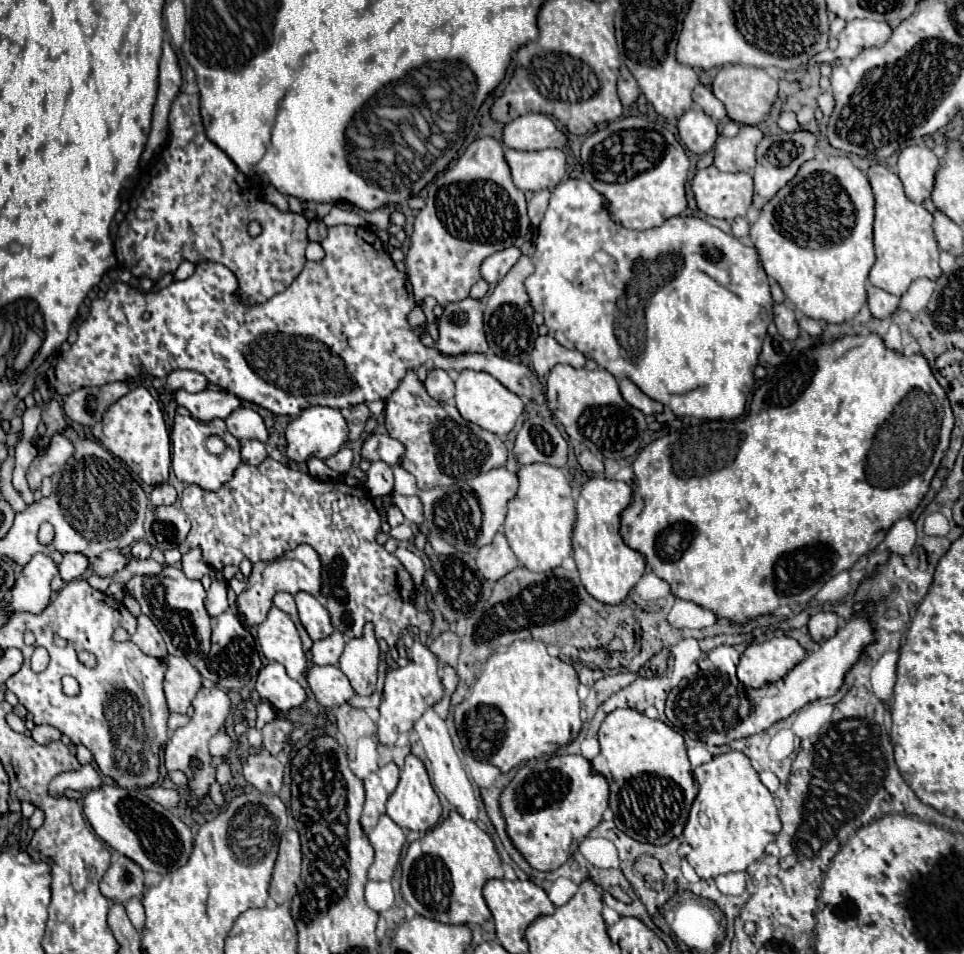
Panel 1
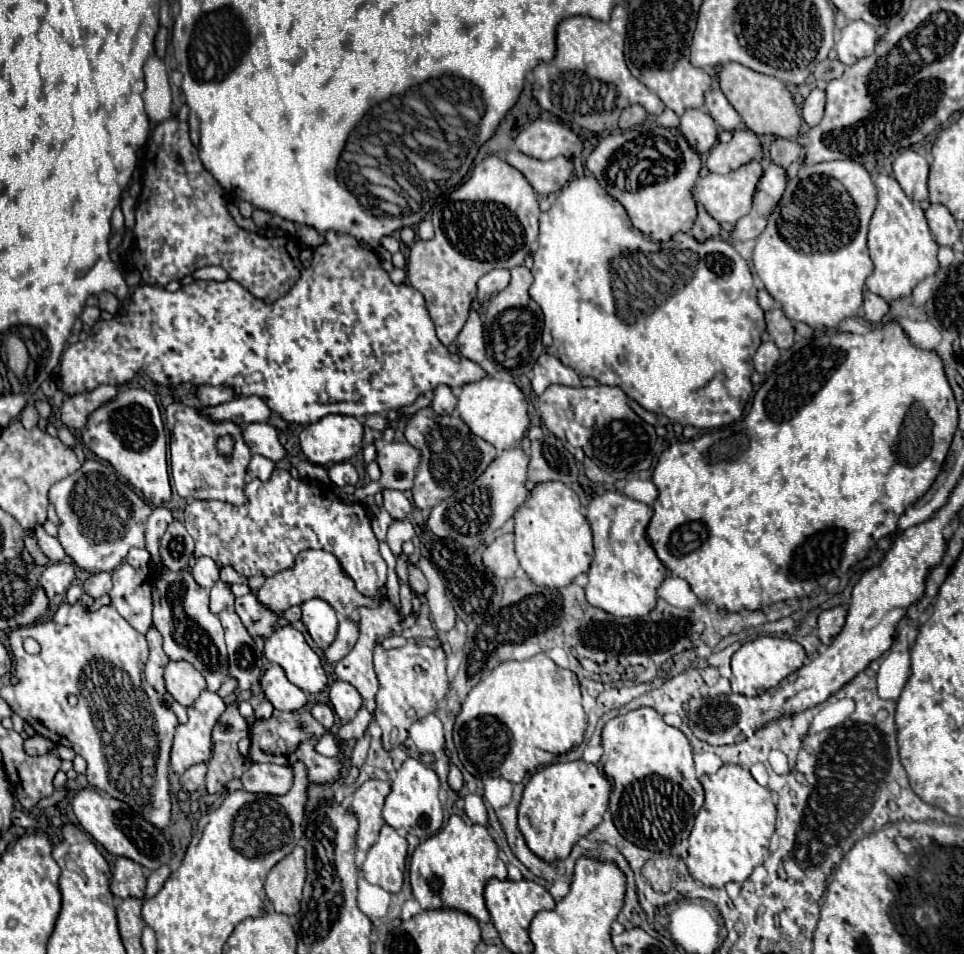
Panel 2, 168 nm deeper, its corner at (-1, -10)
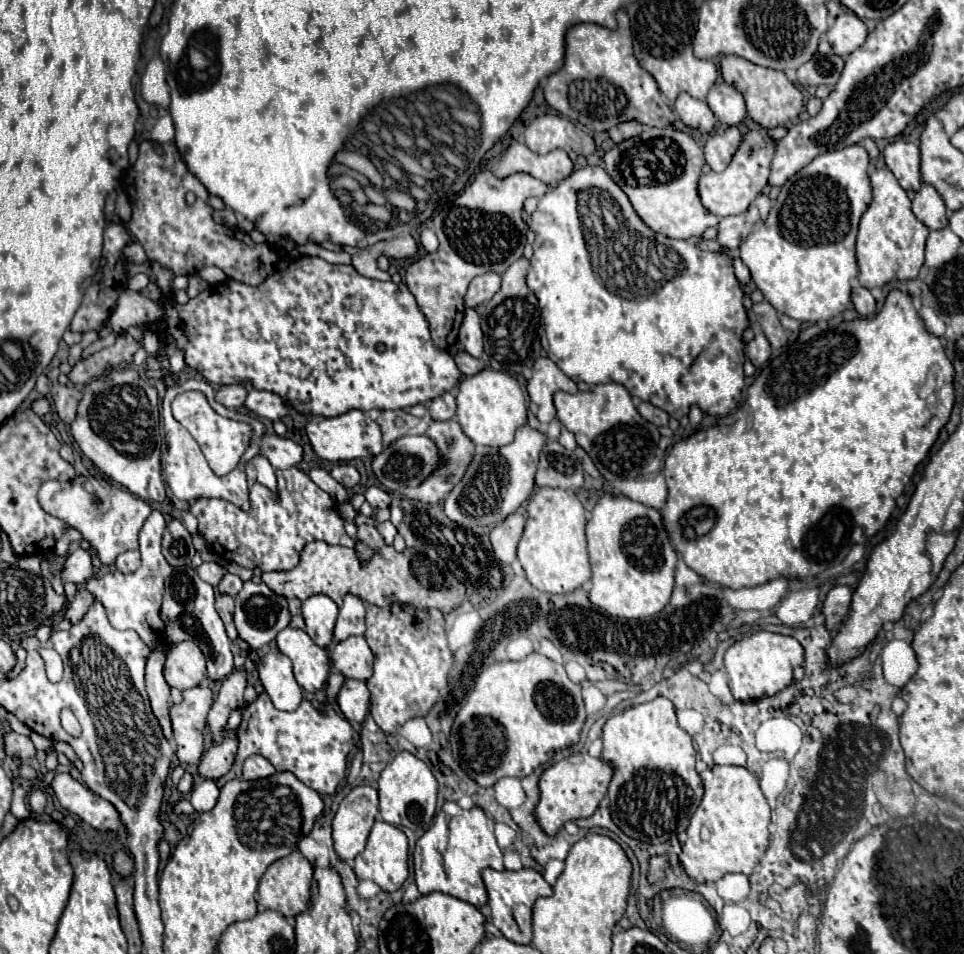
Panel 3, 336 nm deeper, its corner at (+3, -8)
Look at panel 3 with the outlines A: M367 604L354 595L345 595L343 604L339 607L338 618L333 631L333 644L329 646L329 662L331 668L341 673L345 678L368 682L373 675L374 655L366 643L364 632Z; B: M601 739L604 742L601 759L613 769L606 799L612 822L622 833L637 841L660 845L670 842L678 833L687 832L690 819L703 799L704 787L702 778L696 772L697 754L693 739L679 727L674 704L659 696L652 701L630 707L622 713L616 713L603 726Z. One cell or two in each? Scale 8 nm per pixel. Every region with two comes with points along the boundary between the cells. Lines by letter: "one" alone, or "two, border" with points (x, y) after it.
A: two, border (362, 636), (348, 636), (344, 640), (333, 644)
B: one

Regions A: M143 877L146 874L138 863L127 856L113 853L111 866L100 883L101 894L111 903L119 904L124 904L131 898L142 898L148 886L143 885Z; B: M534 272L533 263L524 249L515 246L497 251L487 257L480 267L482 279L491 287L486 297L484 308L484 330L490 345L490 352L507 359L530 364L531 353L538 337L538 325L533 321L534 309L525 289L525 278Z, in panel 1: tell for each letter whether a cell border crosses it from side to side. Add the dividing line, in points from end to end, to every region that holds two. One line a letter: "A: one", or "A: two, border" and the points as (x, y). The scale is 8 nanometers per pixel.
A: one
B: two, border (524, 254), (507, 272), (491, 287)

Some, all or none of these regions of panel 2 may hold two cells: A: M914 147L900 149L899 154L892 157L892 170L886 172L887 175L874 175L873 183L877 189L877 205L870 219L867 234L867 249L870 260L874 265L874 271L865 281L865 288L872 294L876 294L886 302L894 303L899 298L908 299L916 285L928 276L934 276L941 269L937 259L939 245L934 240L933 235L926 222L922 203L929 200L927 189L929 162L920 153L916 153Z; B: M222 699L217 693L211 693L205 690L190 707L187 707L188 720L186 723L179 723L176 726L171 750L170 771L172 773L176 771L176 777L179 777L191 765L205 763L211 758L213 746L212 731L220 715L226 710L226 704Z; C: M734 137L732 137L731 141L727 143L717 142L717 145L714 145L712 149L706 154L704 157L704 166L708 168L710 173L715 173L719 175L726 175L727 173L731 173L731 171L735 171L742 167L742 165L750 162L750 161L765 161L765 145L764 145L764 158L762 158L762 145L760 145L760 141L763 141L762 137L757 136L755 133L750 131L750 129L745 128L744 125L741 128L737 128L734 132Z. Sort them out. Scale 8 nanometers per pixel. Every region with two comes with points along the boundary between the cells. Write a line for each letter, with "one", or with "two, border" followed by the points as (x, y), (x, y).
A: two, border (890, 172), (901, 190), (914, 201), (921, 203)
B: one
C: one

